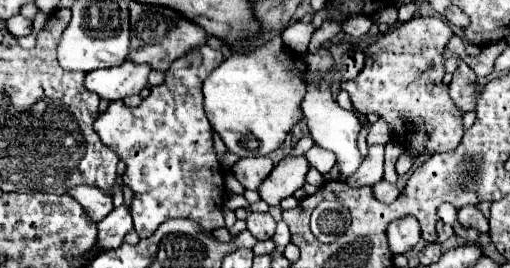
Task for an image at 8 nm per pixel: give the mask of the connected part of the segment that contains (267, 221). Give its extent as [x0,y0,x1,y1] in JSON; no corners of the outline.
[248,212,276,240]

